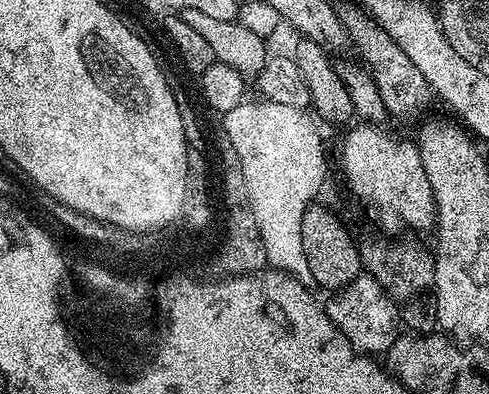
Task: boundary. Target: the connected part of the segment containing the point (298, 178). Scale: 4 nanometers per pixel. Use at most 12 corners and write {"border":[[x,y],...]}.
{"border":[[250,103],[221,131],[267,265],[313,285],[302,223],[326,180],[319,121]]}

